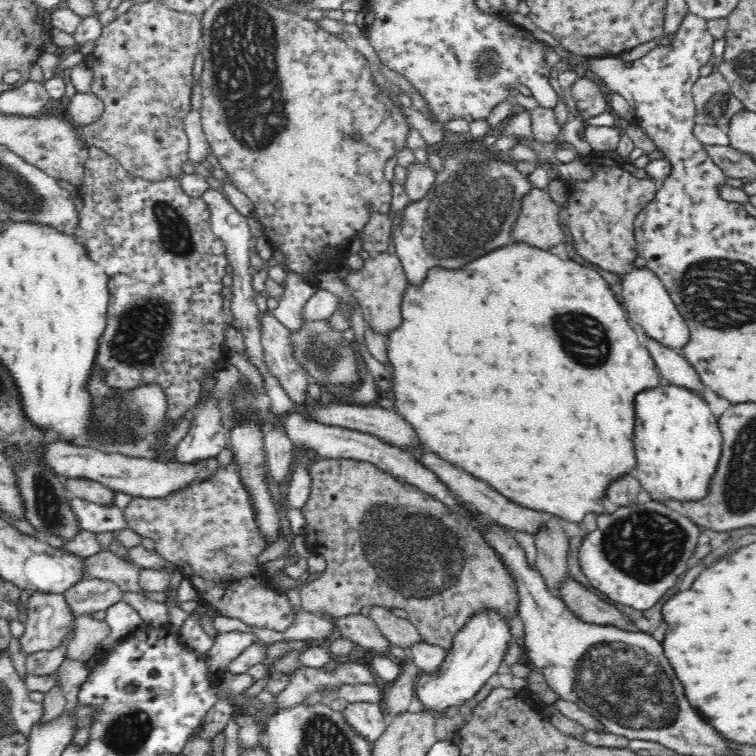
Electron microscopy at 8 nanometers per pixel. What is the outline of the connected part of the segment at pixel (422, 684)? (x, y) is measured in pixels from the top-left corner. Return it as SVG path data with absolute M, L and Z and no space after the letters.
M488 611L486 614L474 616L454 636L453 644L449 648L450 652L446 655L442 666L436 672L430 672L430 674L420 673L415 681L415 691L424 711L437 712L440 716L443 716L449 708L454 708L454 706L461 708L467 701L485 690L489 681L495 680L498 667L504 658L504 654L506 654L506 648L508 648L510 640L509 624L499 614L500 612L495 614L494 611Z

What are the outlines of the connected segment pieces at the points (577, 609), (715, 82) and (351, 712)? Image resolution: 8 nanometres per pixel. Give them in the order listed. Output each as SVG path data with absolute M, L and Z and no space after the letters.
M566 579L563 587L560 587L559 593L567 608L581 622L600 626L613 626L623 631L629 631L629 625L634 624L620 610L600 600L576 580Z
M717 70L706 78L700 77L692 89L695 102L695 122L710 122L720 129L727 129L731 118L745 106L731 92L728 81Z
M348 703L343 710L343 717L350 728L354 729L354 733L371 743L376 742L382 736L388 725L383 712L383 704Z

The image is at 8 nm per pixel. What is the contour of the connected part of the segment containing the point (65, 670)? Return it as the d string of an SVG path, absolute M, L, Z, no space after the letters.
M65 659L56 672L56 677L61 682L65 692L67 705L64 711L72 711L79 705L78 693L83 682L86 682L91 673L86 663Z

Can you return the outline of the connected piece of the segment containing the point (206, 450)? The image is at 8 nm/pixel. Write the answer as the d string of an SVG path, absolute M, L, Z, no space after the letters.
M209 401L203 407L193 409L194 418L187 436L174 447L172 461L196 464L213 459L228 447L230 431L222 425L224 411L218 409L218 401Z

